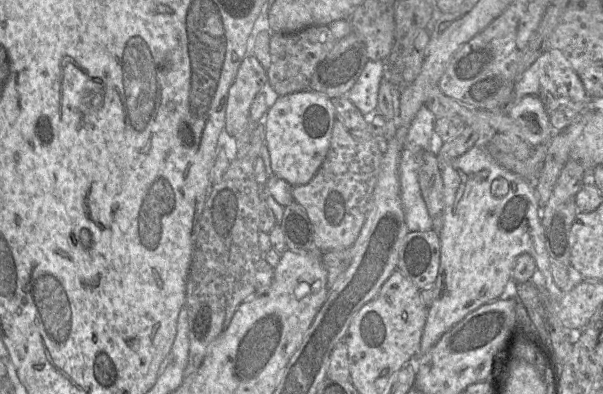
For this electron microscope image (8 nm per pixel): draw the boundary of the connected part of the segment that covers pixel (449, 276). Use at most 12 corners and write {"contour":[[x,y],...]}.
{"contour":[[477,144],[441,169],[440,265],[418,355],[515,297],[555,284],[534,183]]}

